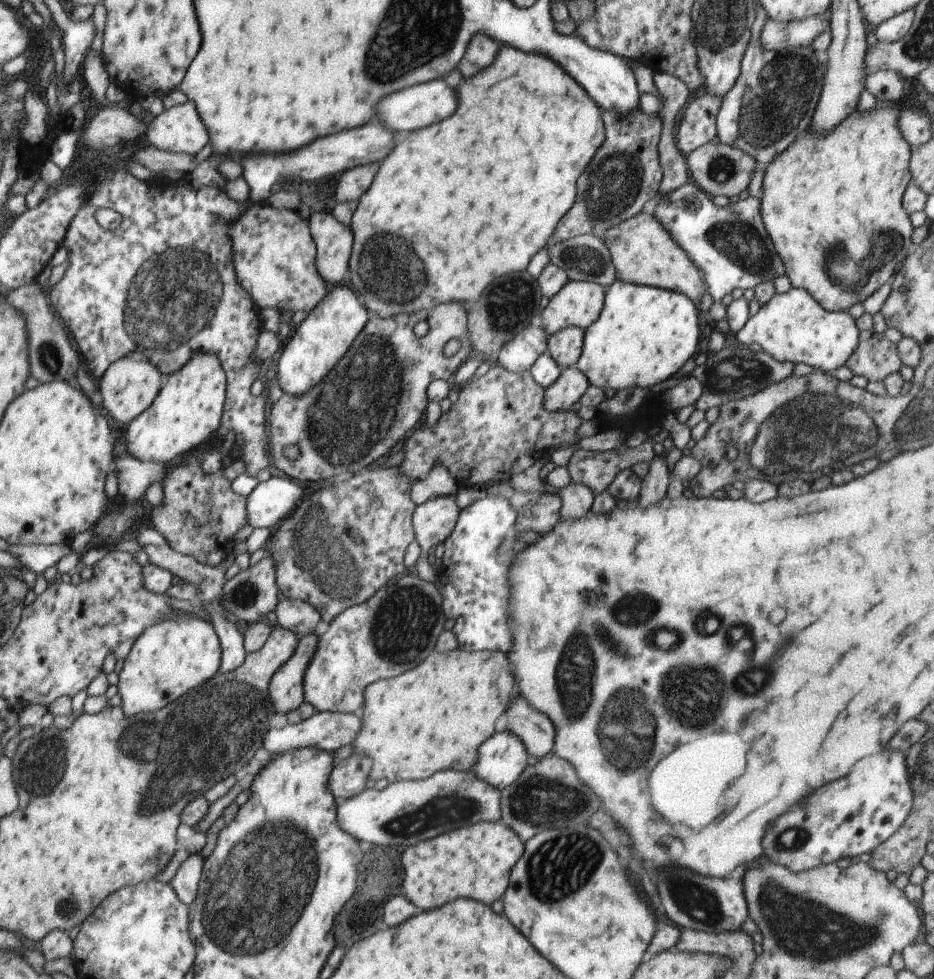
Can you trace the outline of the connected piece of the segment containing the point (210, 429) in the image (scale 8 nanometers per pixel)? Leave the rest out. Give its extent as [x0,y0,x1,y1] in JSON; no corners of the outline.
[126,352,227,466]

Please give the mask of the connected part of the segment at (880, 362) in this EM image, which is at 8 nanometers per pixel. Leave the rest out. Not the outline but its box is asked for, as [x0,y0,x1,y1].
[845,329,903,381]

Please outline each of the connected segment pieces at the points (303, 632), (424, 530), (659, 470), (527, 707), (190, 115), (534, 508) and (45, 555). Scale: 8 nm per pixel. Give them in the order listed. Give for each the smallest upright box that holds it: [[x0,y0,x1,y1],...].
[[274,598,321,639],[412,495,460,583],[637,454,672,508],[506,694,556,759],[146,100,210,155],[510,490,561,535],[6,544,74,575]]

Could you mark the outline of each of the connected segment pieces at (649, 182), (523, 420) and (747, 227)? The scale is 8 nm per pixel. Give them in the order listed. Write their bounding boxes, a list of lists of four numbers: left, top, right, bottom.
[[550,110,663,242],[398,364,582,488],[654,180,786,302]]

